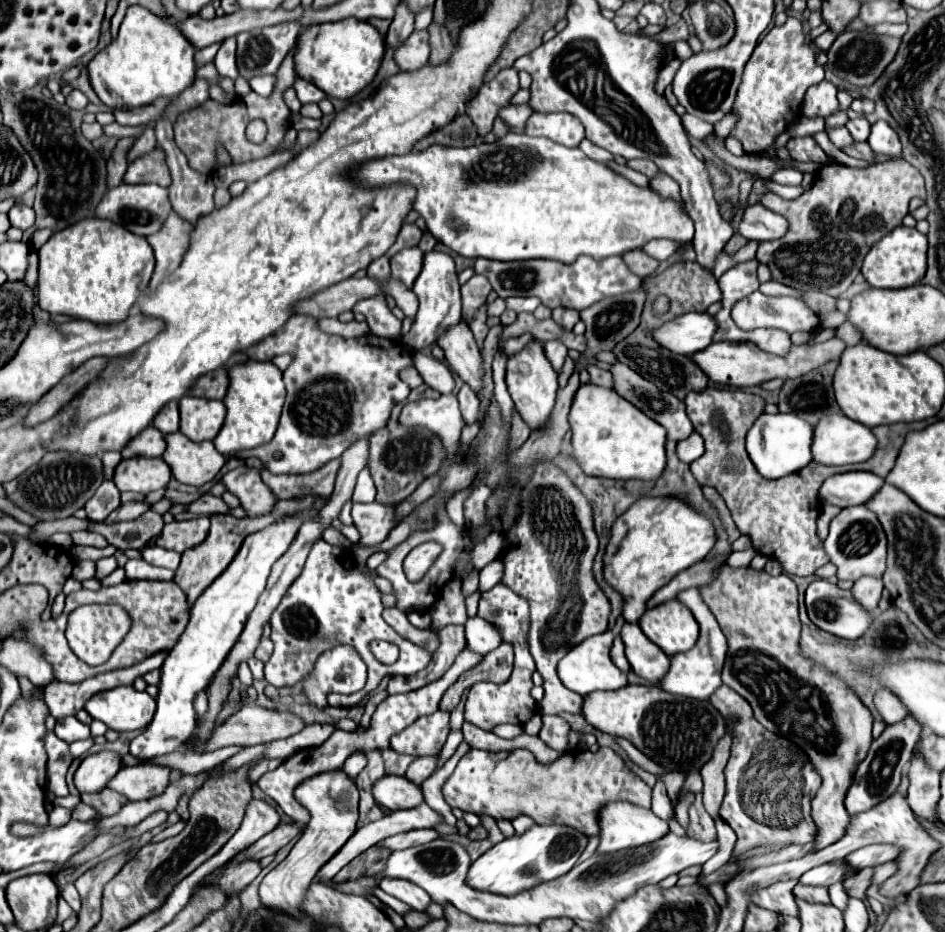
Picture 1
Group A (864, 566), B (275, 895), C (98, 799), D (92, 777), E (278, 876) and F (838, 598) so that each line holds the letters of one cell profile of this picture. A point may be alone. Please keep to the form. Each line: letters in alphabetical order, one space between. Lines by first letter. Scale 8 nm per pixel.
A
B E
C
D
F

